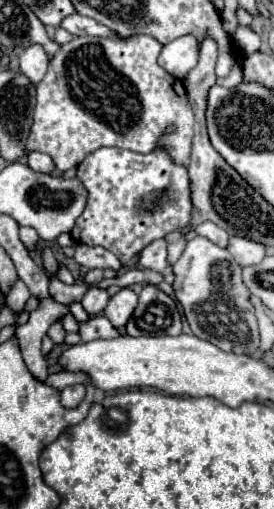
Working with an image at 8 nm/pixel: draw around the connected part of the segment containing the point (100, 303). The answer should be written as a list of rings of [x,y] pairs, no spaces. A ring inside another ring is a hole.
[[[90,287],[82,299],[82,307],[90,313],[90,315],[98,315],[104,311],[104,307],[108,305],[108,291],[100,289],[100,287]]]

